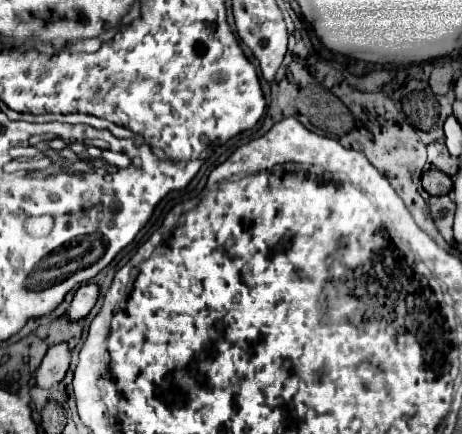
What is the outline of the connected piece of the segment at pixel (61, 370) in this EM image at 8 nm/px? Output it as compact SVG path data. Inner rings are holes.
M67 342L51 346L47 350L41 366L35 372L37 384L41 388L51 388L51 386L59 384L63 380L67 368L69 368L69 362L71 362L71 350L69 350Z

